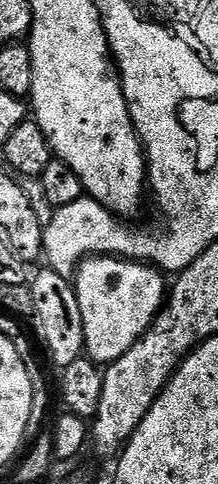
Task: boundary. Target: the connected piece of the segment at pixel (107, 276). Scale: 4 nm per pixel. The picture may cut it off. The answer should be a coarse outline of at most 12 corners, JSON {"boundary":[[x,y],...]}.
{"boundary":[[133,258],[75,273],[88,359],[108,366],[153,324],[167,280]]}

